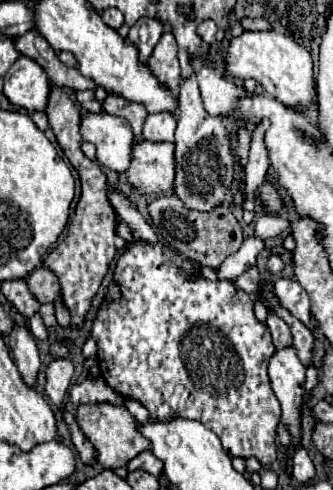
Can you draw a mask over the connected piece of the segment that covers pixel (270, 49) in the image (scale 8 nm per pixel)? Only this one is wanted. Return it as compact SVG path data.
M243 31L239 37L233 37L227 45L225 73L229 77L249 79L253 77L263 85L267 93L279 99L285 105L295 105L297 111L303 111L313 97L313 63L307 49L297 45L291 37L275 31Z

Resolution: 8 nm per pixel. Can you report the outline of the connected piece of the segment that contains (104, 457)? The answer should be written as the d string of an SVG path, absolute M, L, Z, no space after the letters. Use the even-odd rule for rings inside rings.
M93 403L93 405L79 405L77 415L75 415L79 427L83 433L91 439L95 445L99 457L99 465L103 469L117 469L125 467L133 457L137 457L141 451L147 451L151 447L149 439L141 435L137 429L135 417L123 407L123 405L113 405L113 403Z

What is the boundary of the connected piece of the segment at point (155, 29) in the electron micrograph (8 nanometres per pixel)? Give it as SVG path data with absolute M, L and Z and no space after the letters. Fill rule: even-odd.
M141 17L129 31L129 41L133 41L139 47L141 61L147 61L153 47L157 45L159 37L163 33L163 23L159 19Z

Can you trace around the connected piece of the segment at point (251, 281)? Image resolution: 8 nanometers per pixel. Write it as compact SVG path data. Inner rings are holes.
M251 267L249 271L245 271L241 277L237 277L237 281L233 281L233 285L237 289L243 289L247 295L253 295L257 291L257 285L259 285L259 269L257 267Z

